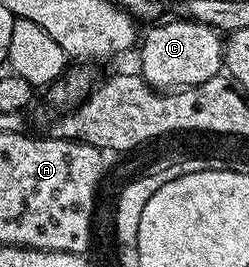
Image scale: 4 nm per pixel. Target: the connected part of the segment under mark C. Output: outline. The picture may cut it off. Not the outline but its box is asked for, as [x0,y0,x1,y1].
[140,16,224,92]

